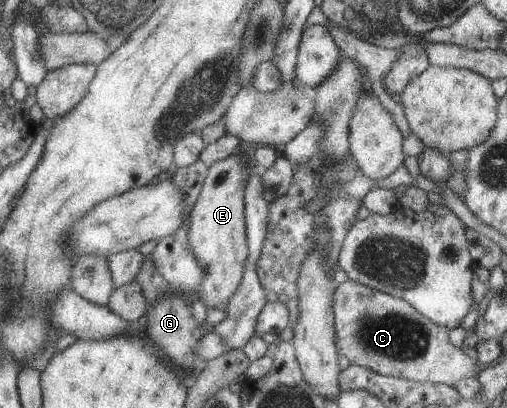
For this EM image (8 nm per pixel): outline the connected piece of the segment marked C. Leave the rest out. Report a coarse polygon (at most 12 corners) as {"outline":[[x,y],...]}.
{"outline":[[352,281],[333,296],[338,356],[455,387],[477,360],[406,300]]}

